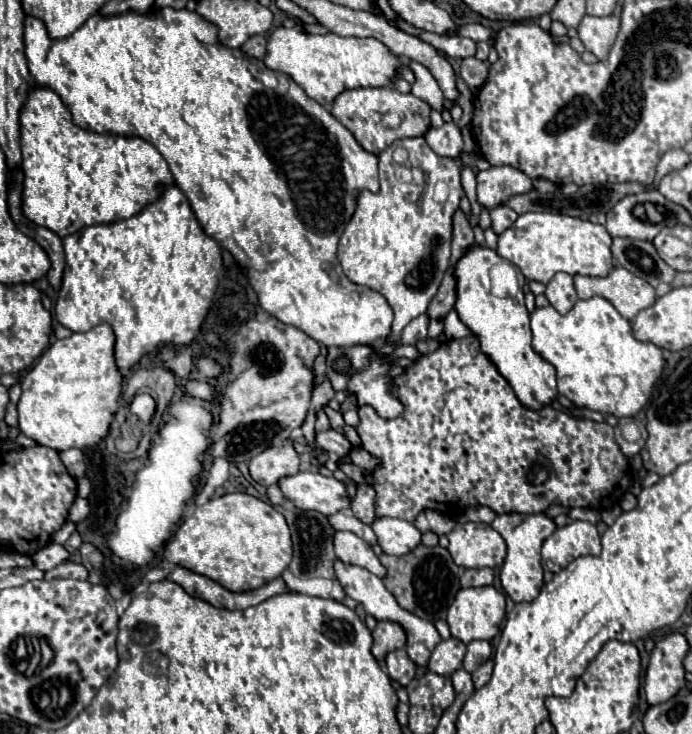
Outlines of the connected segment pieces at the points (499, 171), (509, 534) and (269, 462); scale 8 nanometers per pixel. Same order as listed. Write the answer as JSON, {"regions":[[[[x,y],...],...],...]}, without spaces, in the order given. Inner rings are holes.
{"regions":[[[[493,166],[477,174],[477,200],[487,208],[495,208],[509,196],[529,192],[531,188],[531,178],[511,166]]],[[[511,512],[511,514],[499,514],[491,522],[491,528],[495,528],[503,536],[503,540],[507,542],[507,558],[505,558],[505,564],[499,574],[503,591],[513,602],[533,600],[543,586],[541,544],[547,536],[551,536],[557,530],[557,524],[545,512],[539,512],[539,514]]],[[[289,442],[283,446],[271,446],[249,462],[251,478],[265,488],[277,484],[279,478],[297,472],[299,472],[299,454]]]]}

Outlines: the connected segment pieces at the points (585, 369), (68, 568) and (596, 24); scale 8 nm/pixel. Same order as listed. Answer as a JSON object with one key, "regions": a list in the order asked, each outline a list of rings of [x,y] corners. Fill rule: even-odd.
{"regions":[[[[593,296],[587,300],[577,300],[575,306],[567,314],[559,314],[553,306],[535,308],[531,314],[531,332],[533,332],[533,350],[539,352],[547,362],[551,362],[557,370],[557,378],[561,380],[559,394],[569,398],[573,404],[597,410],[603,414],[613,414],[615,418],[635,416],[651,396],[653,384],[661,376],[663,370],[663,354],[651,342],[639,342],[631,334],[631,324],[625,320],[615,306],[603,296]],[[613,378],[621,378],[621,384],[609,384]]],[[[63,562],[55,566],[53,570],[45,572],[44,579],[47,581],[59,578],[73,578],[77,580],[87,580],[87,570],[81,564],[75,562]]],[[[585,16],[577,28],[581,42],[589,52],[593,52],[599,60],[605,60],[619,32],[617,16]]]]}

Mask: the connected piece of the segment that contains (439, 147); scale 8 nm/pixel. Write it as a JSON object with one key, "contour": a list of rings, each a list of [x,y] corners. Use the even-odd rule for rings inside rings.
{"contour":[[[443,124],[441,128],[433,128],[429,132],[429,140],[427,144],[431,146],[431,150],[443,158],[455,158],[461,156],[463,150],[463,140],[461,140],[461,132],[455,124]]]}

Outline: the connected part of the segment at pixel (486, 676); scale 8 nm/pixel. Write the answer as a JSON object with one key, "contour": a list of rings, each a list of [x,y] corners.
{"contour":[[[487,660],[485,664],[481,664],[473,674],[473,684],[475,688],[483,688],[483,684],[487,684],[491,680],[491,672],[493,672],[493,660]]]}

